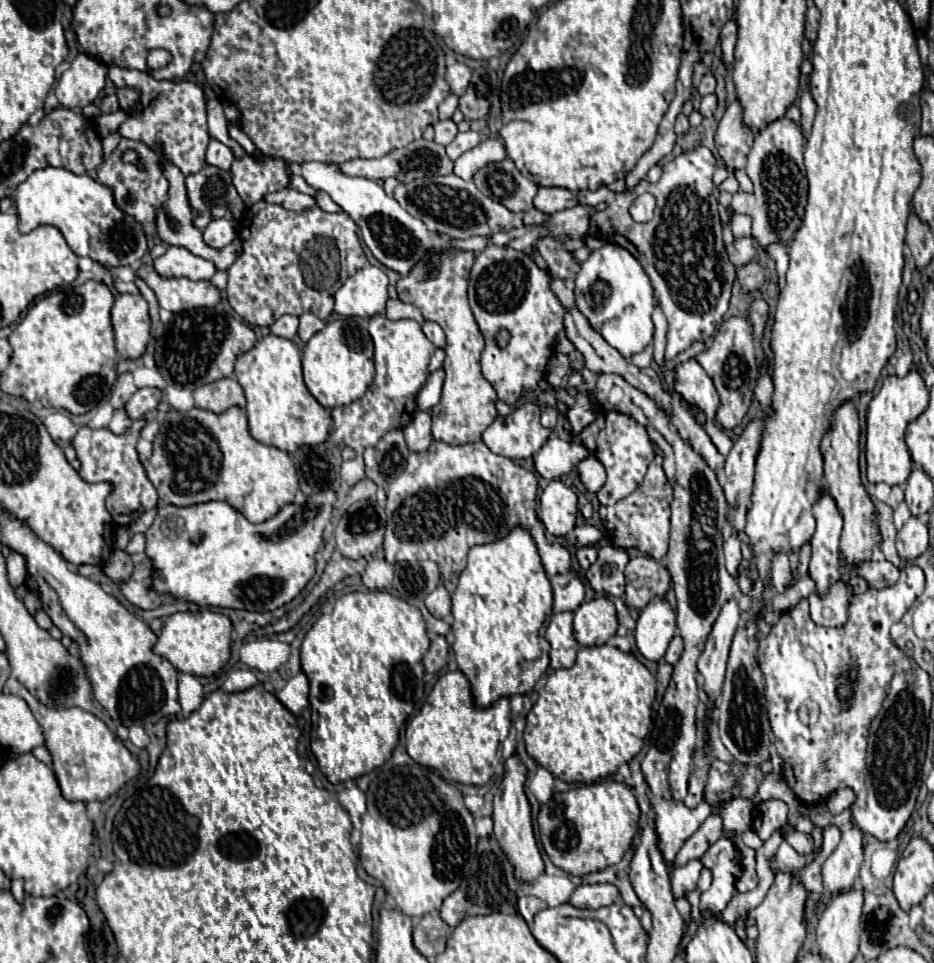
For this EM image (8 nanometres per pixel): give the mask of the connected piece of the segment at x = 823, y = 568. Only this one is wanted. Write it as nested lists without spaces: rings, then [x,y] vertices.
[[[826,492],[814,504],[816,532],[812,536],[812,560],[810,560],[810,578],[816,584],[816,594],[826,596],[830,584],[840,580],[840,562],[838,562],[838,542],[842,532],[842,516]]]

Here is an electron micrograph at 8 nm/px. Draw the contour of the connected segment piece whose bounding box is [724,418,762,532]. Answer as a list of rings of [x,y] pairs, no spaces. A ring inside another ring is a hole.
[[[754,418],[744,434],[734,442],[724,470],[726,470],[726,484],[724,494],[728,500],[728,514],[732,532],[742,530],[746,524],[746,510],[750,506],[750,492],[754,480],[754,456],[758,454],[758,444],[762,436],[762,424]]]

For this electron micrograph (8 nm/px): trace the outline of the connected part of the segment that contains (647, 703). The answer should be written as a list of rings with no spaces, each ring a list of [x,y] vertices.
[[[588,646],[578,650],[578,658],[568,670],[552,670],[546,678],[544,692],[526,715],[524,741],[526,751],[540,766],[564,782],[592,784],[608,774],[614,774],[620,764],[630,762],[642,748],[648,734],[652,702],[656,698],[656,678],[636,660],[634,654],[624,654],[616,646]]]

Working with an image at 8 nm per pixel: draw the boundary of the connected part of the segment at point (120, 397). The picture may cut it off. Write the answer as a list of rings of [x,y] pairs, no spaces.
[[[124,372],[118,376],[116,384],[114,384],[114,390],[112,390],[112,406],[114,408],[124,408],[124,404],[128,402],[128,398],[136,392],[138,388],[134,386],[134,380],[132,380],[132,374],[130,372]]]

